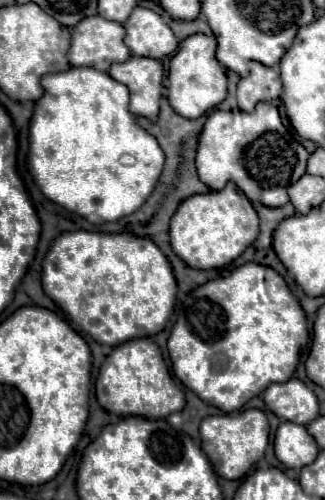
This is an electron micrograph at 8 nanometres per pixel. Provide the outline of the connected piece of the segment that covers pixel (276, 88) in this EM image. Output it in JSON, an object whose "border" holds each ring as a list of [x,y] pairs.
{"border":[[[251,62],[249,76],[241,78],[237,84],[237,102],[243,112],[253,112],[255,104],[261,100],[277,100],[281,94],[279,68],[265,66],[261,62]]]}

